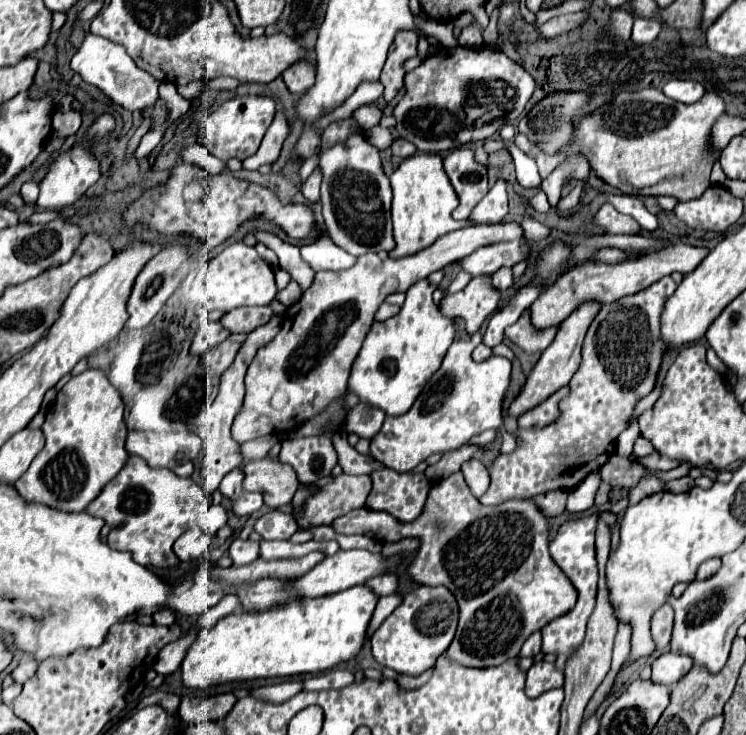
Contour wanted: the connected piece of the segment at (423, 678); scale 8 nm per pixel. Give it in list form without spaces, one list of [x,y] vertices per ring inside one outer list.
[[[434,666],[430,669],[427,669],[425,673],[421,673],[419,677],[412,677],[407,675],[401,675],[399,679],[397,679],[397,683],[401,685],[401,688],[403,689],[416,689],[421,687],[421,685],[424,685],[433,674]]]

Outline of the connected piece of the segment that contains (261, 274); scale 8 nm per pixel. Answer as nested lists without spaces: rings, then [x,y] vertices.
[[[231,243],[219,255],[209,259],[207,263],[207,303],[211,309],[231,311],[243,305],[269,305],[269,301],[277,295],[273,269],[257,255],[255,247],[245,243]]]

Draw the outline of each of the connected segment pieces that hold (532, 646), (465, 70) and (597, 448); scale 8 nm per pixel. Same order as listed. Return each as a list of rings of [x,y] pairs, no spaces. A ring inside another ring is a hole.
[[[533,633],[521,647],[521,657],[533,657],[541,651],[541,633]]]
[[[459,47],[435,51],[417,69],[405,75],[405,95],[393,109],[393,117],[397,121],[395,129],[401,139],[413,143],[421,153],[441,153],[461,147],[469,141],[483,141],[497,133],[503,125],[513,123],[523,115],[533,89],[535,81],[525,71],[525,67],[493,47]]]
[[[663,277],[635,295],[621,297],[619,301],[601,307],[587,331],[581,351],[581,365],[569,381],[571,393],[559,403],[559,421],[543,429],[519,429],[517,449],[511,455],[499,455],[497,467],[489,469],[491,487],[479,499],[483,505],[499,505],[509,499],[529,499],[551,489],[577,487],[589,473],[599,471],[601,465],[607,463],[607,459],[615,451],[615,439],[625,429],[625,421],[631,415],[635,403],[655,387],[655,375],[663,359],[663,343],[659,335],[661,305],[665,303],[665,297],[669,297],[675,289],[677,283],[671,277]]]

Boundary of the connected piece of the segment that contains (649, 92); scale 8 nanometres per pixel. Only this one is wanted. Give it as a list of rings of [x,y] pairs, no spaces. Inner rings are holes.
[[[643,89],[637,93],[619,93],[595,113],[583,117],[575,127],[575,139],[569,149],[557,155],[545,155],[521,133],[515,135],[517,147],[535,159],[545,179],[567,153],[583,153],[595,173],[623,193],[671,195],[677,199],[699,197],[711,183],[709,173],[715,163],[711,131],[715,119],[725,113],[723,99],[709,91],[693,105],[669,99],[661,89]]]

